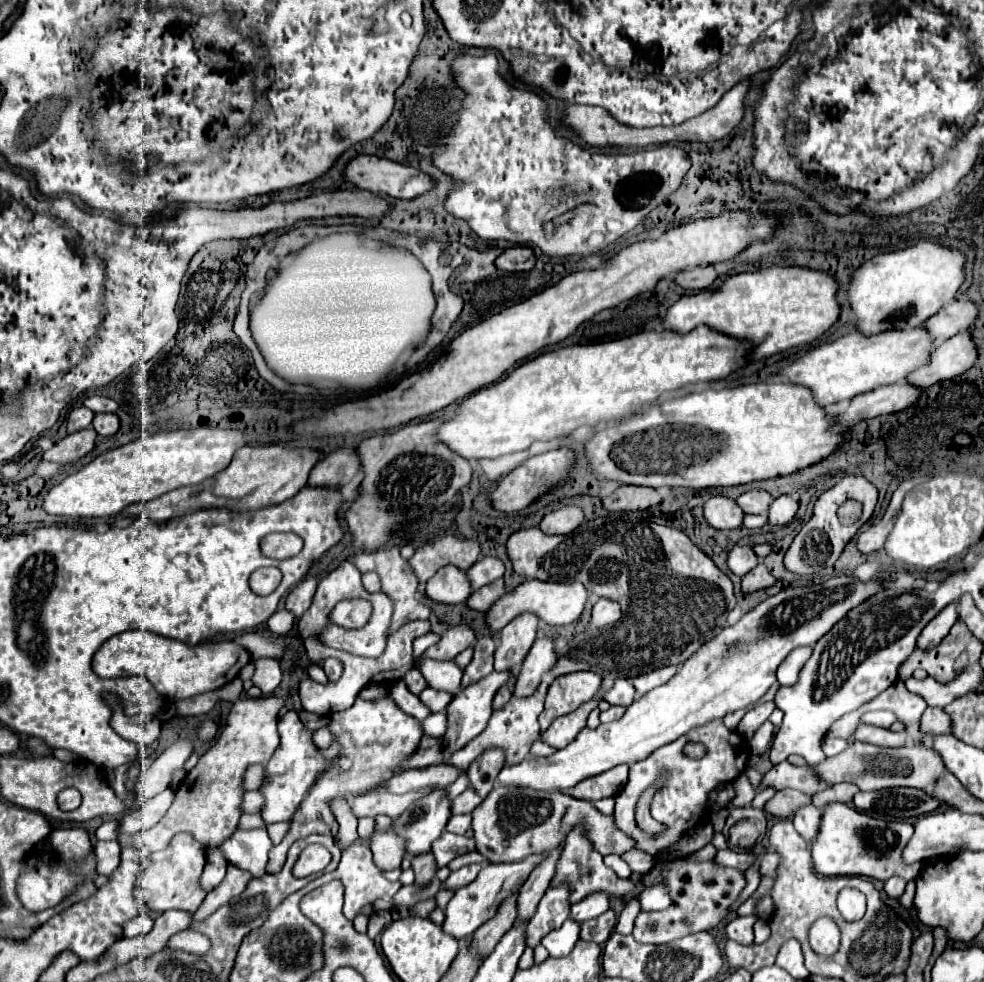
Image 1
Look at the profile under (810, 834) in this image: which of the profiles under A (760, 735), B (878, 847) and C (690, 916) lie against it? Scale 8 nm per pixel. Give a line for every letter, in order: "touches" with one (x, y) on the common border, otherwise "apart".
A: apart
B: touches (819, 828)
C: apart

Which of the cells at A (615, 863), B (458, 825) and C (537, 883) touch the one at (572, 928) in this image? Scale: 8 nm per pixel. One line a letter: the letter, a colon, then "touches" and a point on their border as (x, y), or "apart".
A: apart
B: apart
C: apart

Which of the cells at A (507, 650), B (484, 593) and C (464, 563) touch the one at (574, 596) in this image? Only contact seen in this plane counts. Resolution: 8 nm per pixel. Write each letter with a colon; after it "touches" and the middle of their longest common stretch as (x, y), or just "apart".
A: touches (517, 616)
B: touches (495, 600)
C: apart

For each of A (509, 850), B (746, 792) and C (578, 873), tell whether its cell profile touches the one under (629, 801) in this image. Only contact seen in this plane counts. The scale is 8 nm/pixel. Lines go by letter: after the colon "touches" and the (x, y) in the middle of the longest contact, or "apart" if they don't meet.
A: touches (624, 831)
B: touches (737, 776)
C: apart

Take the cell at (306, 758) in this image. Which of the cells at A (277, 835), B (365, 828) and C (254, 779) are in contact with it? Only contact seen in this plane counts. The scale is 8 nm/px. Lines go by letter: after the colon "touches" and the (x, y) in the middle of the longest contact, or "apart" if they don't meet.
A: touches (277, 822)
B: apart
C: touches (262, 777)

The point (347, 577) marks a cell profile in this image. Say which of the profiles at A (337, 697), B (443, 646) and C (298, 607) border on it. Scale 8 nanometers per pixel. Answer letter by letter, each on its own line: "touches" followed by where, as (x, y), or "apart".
A: touches (345, 650)
B: apart
C: touches (310, 603)

